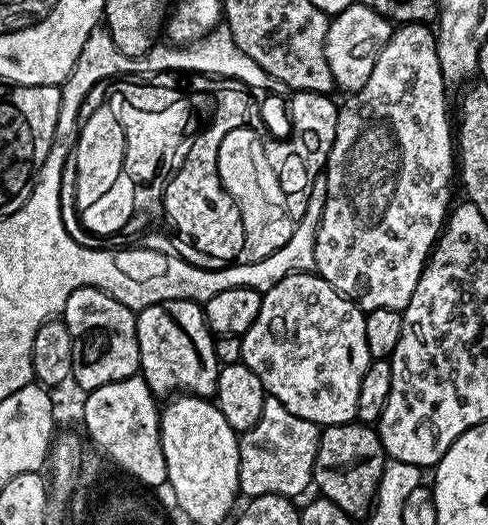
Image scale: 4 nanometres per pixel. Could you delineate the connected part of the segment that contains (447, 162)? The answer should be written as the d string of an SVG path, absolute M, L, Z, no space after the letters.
M408 22L400 25L385 44L381 56L377 56L377 64L373 64L373 72L369 72L369 80L360 90L354 91L347 103L339 106L337 116L337 136L333 140L333 148L327 157L325 173L327 176L327 195L325 208L315 233L315 268L314 273L330 284L338 294L345 295L360 310L398 310L403 311L413 296L413 288L417 288L417 280L421 276L431 251L439 240L447 221L451 202L451 177L457 174L457 154L453 149L453 122L447 119L448 87L443 84L441 64L437 60L436 31L430 25L421 22Z

